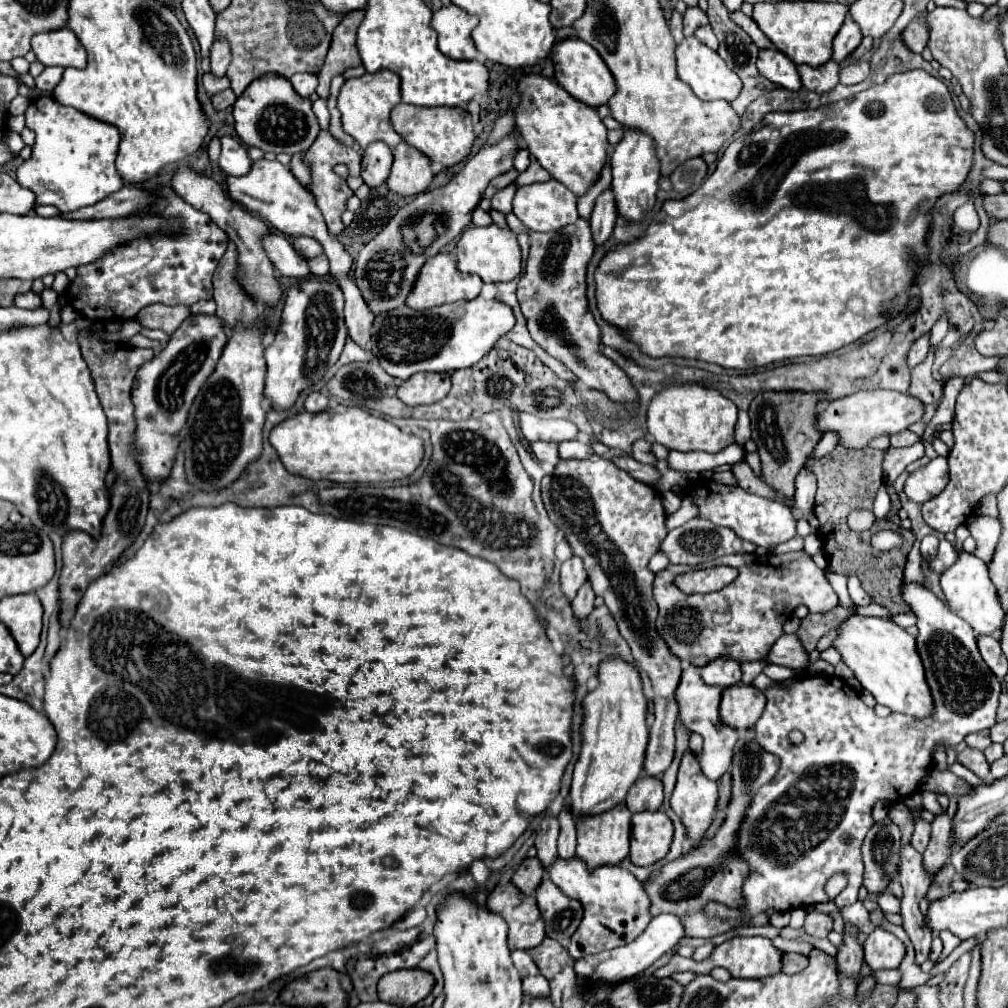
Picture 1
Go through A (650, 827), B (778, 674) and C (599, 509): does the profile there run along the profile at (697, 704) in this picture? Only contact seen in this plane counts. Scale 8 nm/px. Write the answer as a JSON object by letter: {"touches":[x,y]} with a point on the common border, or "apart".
{"A":"apart","B":"apart","C":{"touches":[675,692]}}

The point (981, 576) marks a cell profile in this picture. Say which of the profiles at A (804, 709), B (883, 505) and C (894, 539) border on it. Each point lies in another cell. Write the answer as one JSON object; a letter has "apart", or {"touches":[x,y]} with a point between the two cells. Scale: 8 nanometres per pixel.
{"A":{"touches":[960,617]},"B":"apart","C":"apart"}

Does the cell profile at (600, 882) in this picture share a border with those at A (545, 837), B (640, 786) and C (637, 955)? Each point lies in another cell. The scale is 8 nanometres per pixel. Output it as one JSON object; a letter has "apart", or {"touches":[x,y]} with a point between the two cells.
{"A":{"touches":[552,864]},"B":"apart","C":{"touches":[619,946]}}

